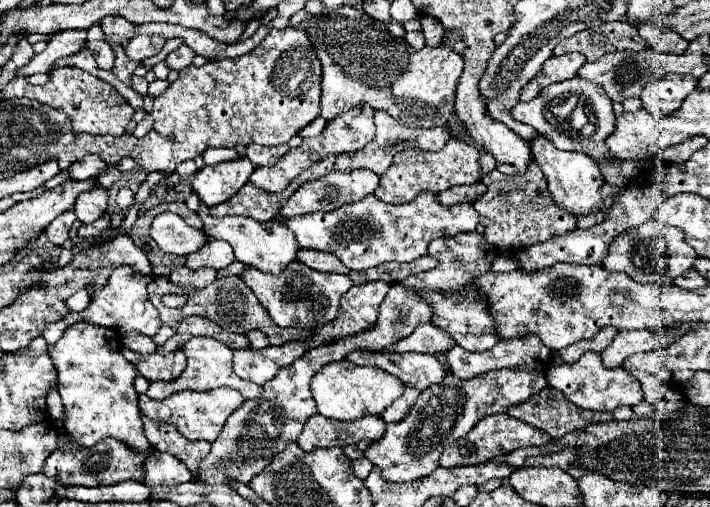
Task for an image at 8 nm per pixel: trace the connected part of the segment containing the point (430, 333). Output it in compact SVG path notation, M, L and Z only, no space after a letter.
M422 323L414 329L414 335L398 339L390 347L386 347L388 353L406 353L406 351L418 351L418 353L436 353L436 351L448 351L456 343L446 335L446 331L434 327L432 323Z

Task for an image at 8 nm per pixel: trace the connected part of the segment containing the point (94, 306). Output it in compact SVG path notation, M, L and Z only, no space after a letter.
M120 265L116 267L116 271L112 271L108 283L104 287L98 287L94 291L94 297L90 301L90 307L82 313L68 313L62 319L50 323L50 327L46 327L46 331L42 331L42 337L48 343L56 343L62 333L72 325L77 323L78 319L88 319L94 325L102 325L102 327L114 327L120 333L124 331L136 331L136 333L144 333L148 337L154 337L160 329L160 319L158 319L158 311L152 305L148 297L148 283L154 277L146 277L146 275L134 275L134 271L128 265Z

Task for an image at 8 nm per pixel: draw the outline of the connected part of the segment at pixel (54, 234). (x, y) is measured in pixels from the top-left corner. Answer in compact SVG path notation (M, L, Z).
M64 211L62 215L58 215L48 227L46 227L46 235L54 245L62 245L68 239L68 229L70 225L76 221L76 215L72 211Z

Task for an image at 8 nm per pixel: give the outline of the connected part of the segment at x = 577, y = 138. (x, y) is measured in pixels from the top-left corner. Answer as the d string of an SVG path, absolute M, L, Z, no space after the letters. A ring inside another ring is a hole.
M578 77L544 87L544 91L538 93L532 101L520 101L512 107L512 117L520 123L532 125L558 149L576 149L590 155L592 159L602 159L608 155L604 139L614 131L616 123L612 101L602 95L602 91L598 91L592 83L586 83Z

